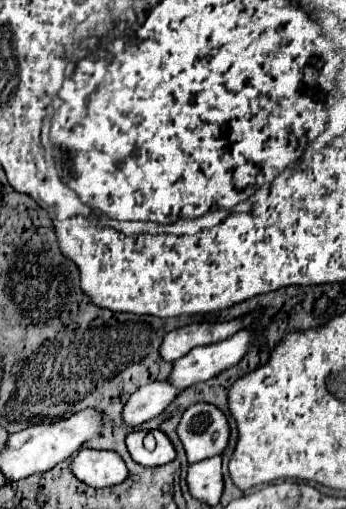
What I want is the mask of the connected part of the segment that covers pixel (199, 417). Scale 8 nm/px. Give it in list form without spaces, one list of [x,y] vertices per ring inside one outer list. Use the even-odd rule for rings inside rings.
[[[194,403],[184,411],[176,433],[184,445],[188,463],[198,463],[224,451],[230,429],[220,409],[210,403]]]

